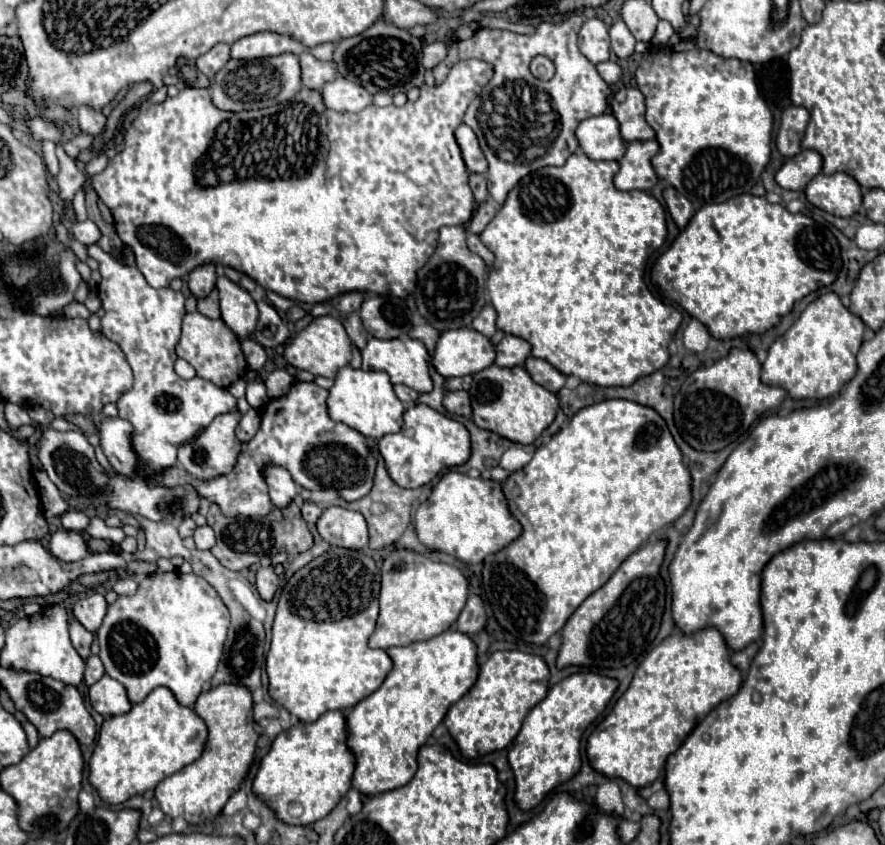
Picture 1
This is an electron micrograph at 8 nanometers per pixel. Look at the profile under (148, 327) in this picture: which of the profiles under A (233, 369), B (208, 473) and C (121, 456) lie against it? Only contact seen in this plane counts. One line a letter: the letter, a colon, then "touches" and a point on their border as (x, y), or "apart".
A: touches (179, 336)
B: touches (200, 433)
C: touches (132, 449)

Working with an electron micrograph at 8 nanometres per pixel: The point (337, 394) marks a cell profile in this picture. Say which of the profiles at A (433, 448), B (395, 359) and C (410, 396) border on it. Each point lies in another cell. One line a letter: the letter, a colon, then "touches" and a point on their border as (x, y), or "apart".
A: touches (400, 427)
B: touches (380, 370)
C: touches (398, 397)

